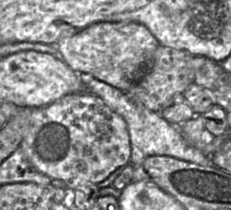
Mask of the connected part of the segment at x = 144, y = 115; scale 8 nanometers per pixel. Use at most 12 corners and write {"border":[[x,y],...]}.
{"border":[[89,73],[84,88],[127,124],[130,163],[166,155],[205,166],[176,125]]}

